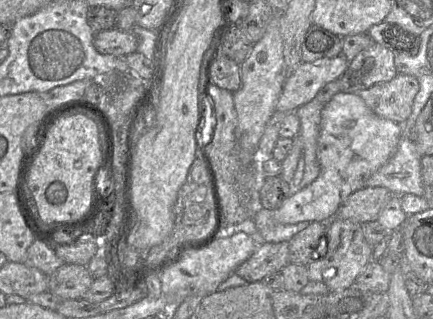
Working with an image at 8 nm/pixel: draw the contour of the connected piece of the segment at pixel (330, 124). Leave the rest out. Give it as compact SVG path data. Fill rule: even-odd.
M339 92L335 94L321 111L317 148L320 174L311 184L288 197L282 202L280 208L274 210L276 221L282 224L296 224L303 221L330 221L342 202L352 193L366 187L368 178L394 155L401 133L402 124L376 115L357 93Z

